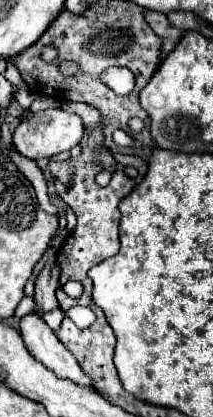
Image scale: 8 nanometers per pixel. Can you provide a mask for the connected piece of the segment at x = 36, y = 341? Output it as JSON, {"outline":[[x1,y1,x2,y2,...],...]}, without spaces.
{"outline":[[28,314,20,322,20,332,30,354,40,360,58,378,66,378,84,388,92,388,90,376,80,368,76,358,66,350,58,336,48,328,48,324,38,318,38,314]]}

